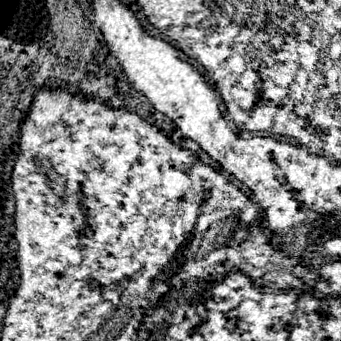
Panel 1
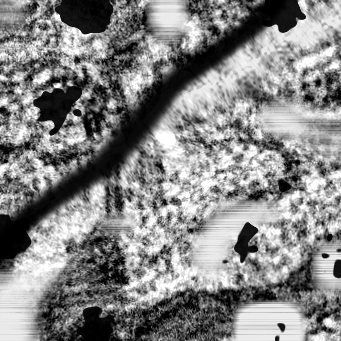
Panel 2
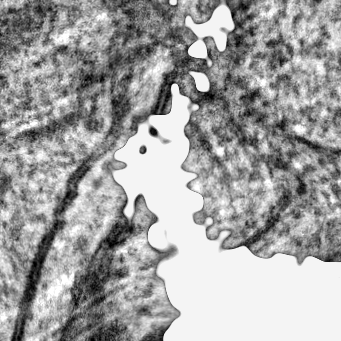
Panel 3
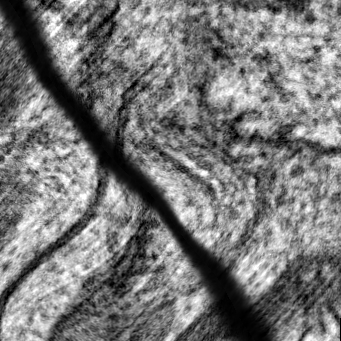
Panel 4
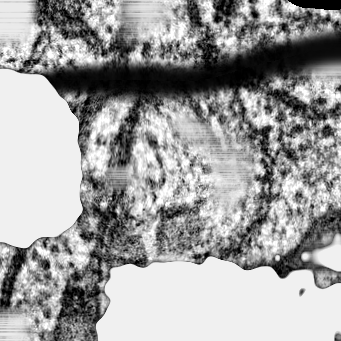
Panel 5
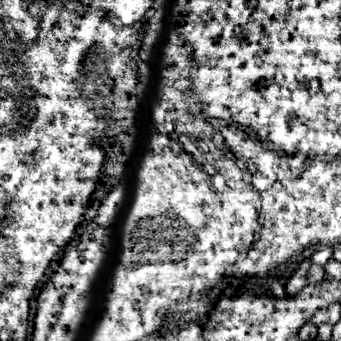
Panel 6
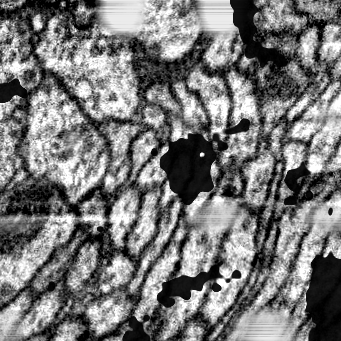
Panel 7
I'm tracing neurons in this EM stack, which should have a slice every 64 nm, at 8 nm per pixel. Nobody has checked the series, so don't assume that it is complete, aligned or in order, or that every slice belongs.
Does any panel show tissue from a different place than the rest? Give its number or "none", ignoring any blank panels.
7

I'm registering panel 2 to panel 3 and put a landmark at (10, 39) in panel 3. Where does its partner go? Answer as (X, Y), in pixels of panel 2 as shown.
(17, 55)

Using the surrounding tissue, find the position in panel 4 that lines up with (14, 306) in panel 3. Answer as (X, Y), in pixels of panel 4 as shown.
(3, 284)

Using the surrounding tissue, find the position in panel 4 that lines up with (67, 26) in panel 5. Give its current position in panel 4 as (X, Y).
(43, 13)

